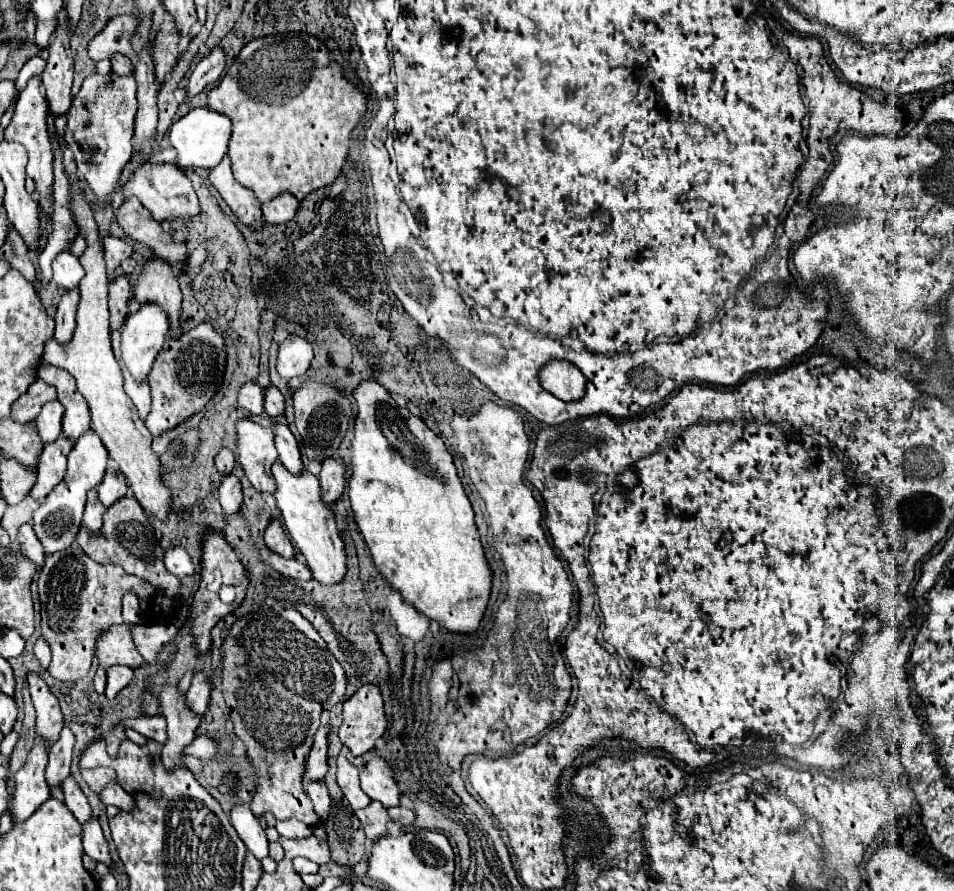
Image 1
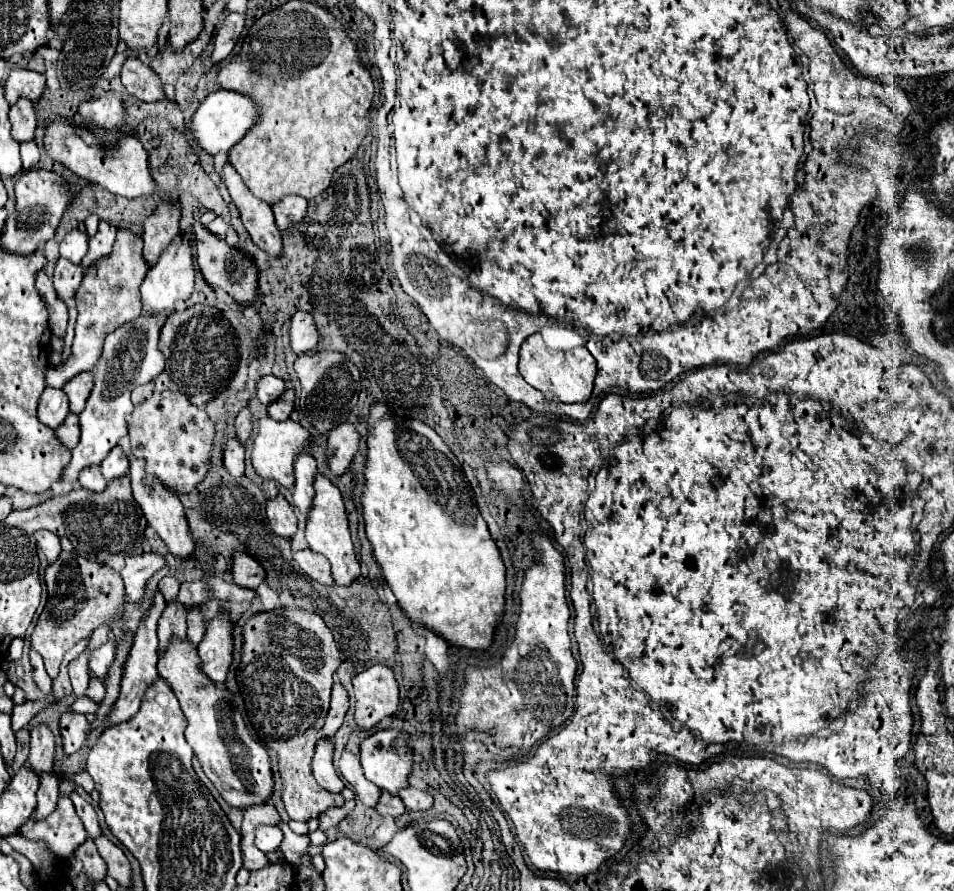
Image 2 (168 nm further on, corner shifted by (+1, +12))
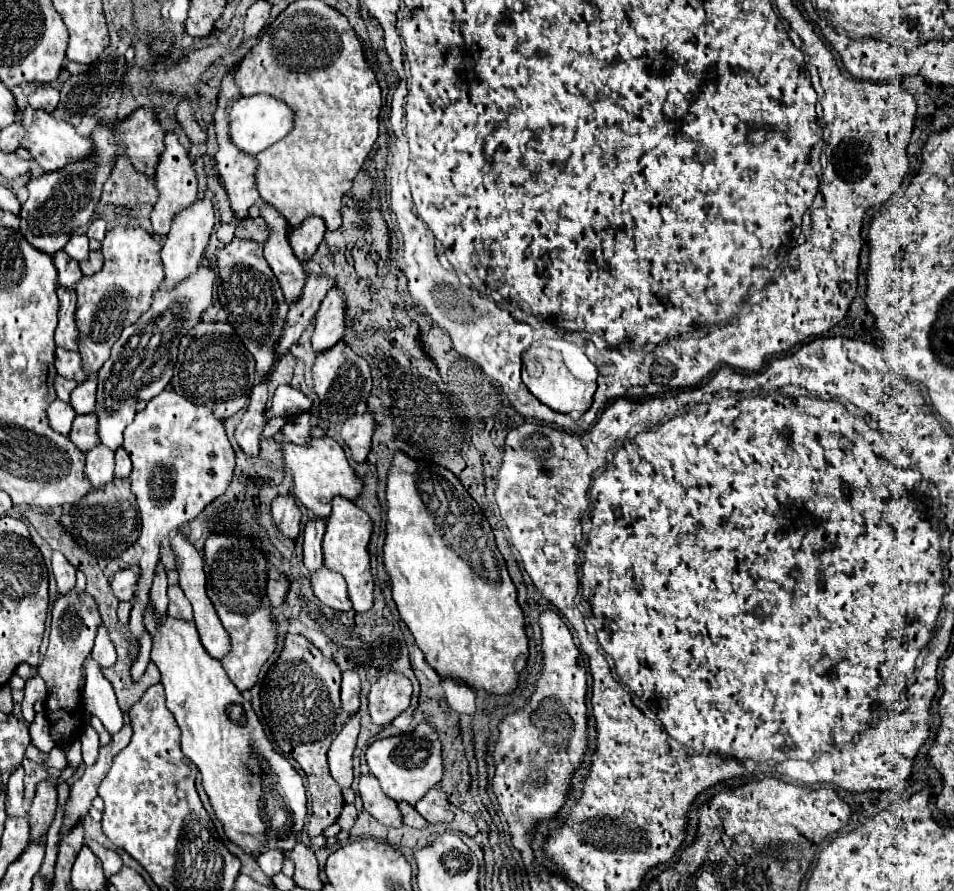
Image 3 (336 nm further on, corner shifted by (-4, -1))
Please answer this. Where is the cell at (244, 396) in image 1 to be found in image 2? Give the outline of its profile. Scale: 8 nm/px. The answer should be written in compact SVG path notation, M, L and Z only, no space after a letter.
M264 375L264 377L258 379L256 395L258 395L258 399L260 399L264 405L274 403L284 391L286 391L286 383L284 383L280 377L276 377L276 375Z

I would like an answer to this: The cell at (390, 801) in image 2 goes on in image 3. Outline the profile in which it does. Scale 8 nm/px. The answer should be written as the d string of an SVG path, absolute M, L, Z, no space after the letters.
M399 804L399 810L401 810L401 816L403 816L403 822L411 828L425 828L427 826L427 820L421 818L421 814L417 814L417 810L409 804Z

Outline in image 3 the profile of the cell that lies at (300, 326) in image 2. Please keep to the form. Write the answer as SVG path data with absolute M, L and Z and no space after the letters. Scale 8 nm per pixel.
M329 290L315 316L315 330L311 334L313 350L325 352L343 338L345 328L345 302L337 290Z

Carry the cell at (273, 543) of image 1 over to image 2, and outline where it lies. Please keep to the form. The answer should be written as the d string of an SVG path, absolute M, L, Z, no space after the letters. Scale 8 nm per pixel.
M278 495L274 499L268 499L266 515L268 515L270 527L276 535L292 537L296 533L296 523L298 523L296 513L294 513L292 505L282 495Z

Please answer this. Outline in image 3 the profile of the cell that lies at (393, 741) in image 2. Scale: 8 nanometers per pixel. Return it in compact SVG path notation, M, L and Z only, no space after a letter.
M419 724L413 734L401 734L375 740L365 752L371 774L379 780L381 790L395 802L407 802L415 806L427 790L439 784L443 776L441 766L441 742L429 724Z

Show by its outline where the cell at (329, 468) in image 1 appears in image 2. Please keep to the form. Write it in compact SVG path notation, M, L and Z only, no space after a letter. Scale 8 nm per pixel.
M344 421L332 429L332 433L328 435L328 447L332 451L330 469L334 475L342 475L342 471L348 469L354 453L358 451L358 443L360 435L352 423Z

